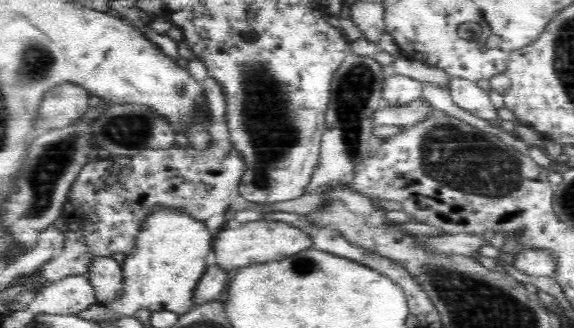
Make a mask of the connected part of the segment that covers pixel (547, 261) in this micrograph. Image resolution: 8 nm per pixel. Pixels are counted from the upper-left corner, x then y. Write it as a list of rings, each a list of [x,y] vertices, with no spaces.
[[[526,247],[516,254],[513,265],[532,276],[554,276],[558,255],[546,247]]]

